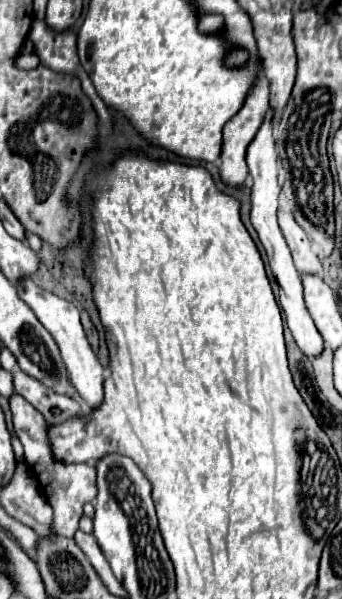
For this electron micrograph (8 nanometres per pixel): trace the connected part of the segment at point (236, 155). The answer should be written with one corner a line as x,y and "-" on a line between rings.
260,72
260,82
258,86
254,86
254,94
250,94
250,98
246,100
246,106
242,106
242,110
224,126
224,146
222,146
222,164
220,164
220,176
226,184
230,186
242,186
246,176
248,176
248,166
246,166
246,148
248,144
254,140
256,132
262,126
262,120
266,116
268,110
268,102
266,102
266,78
262,78

